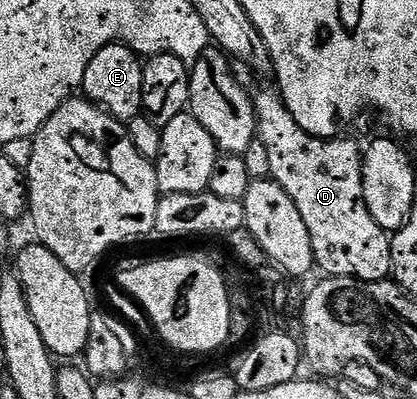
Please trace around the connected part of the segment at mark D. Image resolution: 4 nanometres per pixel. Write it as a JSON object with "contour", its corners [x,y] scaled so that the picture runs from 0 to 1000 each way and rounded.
{"contour":[[[667,226],[631,228],[609,241],[616,306],[616,343],[645,373],[645,424],[650,446],[693,494],[703,494],[703,514],[712,514],[712,534],[722,534],[722,554],[731,554],[731,574],[741,574],[741,604],[751,614],[755,669],[775,677],[772,687],[808,699],[863,699],[866,704],[921,704],[938,687],[938,602],[930,581],[887,541],[868,491],[866,368],[835,343],[811,348],[772,348],[751,343],[703,303],[703,283],[688,278],[679,243]]]}

